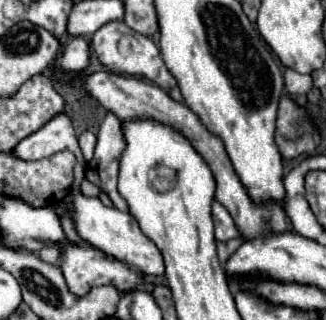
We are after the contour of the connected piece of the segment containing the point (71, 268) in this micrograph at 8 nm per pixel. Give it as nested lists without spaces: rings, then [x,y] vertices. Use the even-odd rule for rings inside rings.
[[[71,245],[63,253],[61,269],[75,295],[85,295],[91,287],[99,285],[113,285],[117,291],[131,291],[141,283],[141,277],[125,263],[107,257],[89,245]]]

